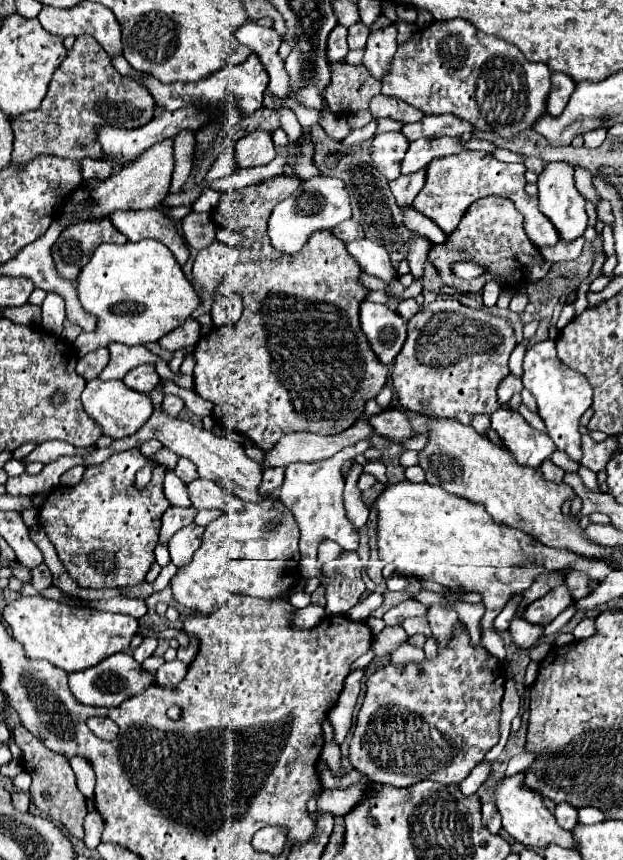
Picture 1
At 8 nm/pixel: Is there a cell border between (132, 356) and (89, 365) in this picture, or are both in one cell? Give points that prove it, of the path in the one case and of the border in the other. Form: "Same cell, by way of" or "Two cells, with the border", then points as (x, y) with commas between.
Two cells, with the border (99, 376), (101, 374), (101, 371), (108, 365), (108, 362), (110, 361), (110, 351), (108, 348)

